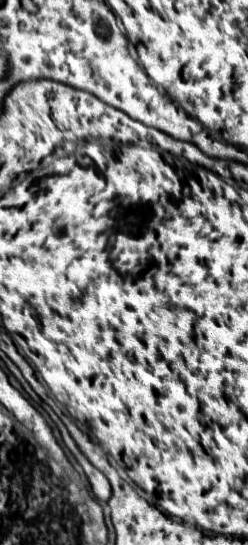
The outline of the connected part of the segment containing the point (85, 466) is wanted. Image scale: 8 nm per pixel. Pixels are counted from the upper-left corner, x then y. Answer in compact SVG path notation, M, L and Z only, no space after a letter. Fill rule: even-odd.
M60 422L60 434L62 434L62 440L64 440L66 448L74 454L74 458L76 458L78 464L82 466L82 470L84 470L84 474L86 474L90 486L92 486L92 492L94 492L96 500L98 500L98 502L106 502L106 500L110 498L110 494L112 494L112 492L110 492L110 482L108 482L108 478L106 478L100 470L96 470L96 468L82 456L82 452L76 448L74 440L70 438L70 434L68 434L68 430L66 430L66 426L64 426L62 422Z

